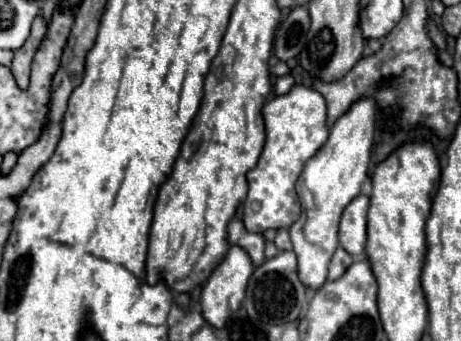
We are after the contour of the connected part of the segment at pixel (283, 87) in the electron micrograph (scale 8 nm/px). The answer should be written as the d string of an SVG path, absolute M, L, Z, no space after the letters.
M293 75L277 77L277 79L275 79L275 85L273 85L275 95L283 95L283 93L287 93L291 87L293 87Z

